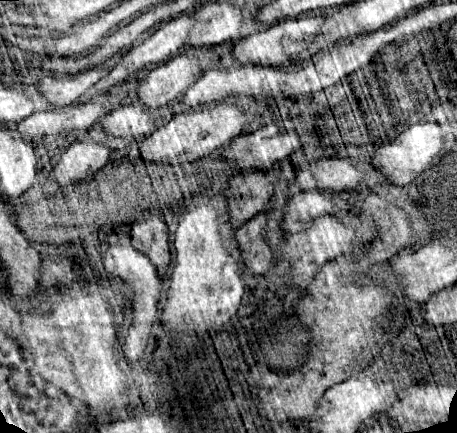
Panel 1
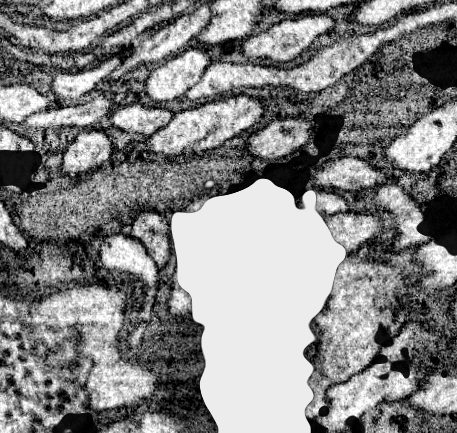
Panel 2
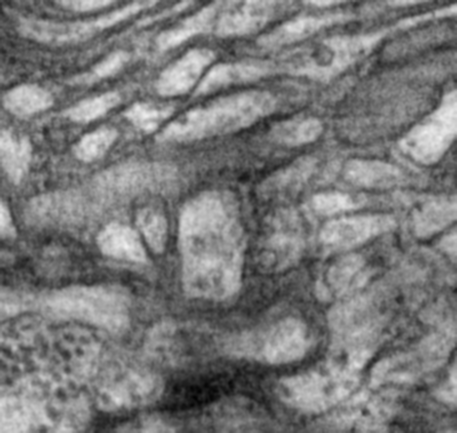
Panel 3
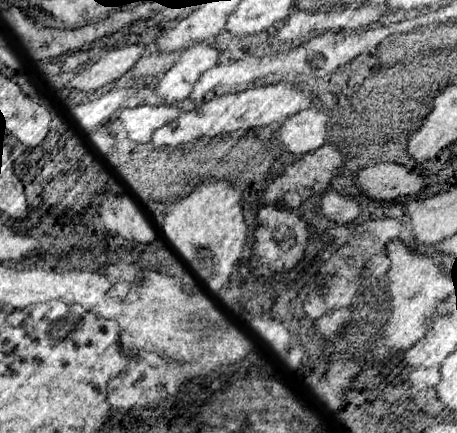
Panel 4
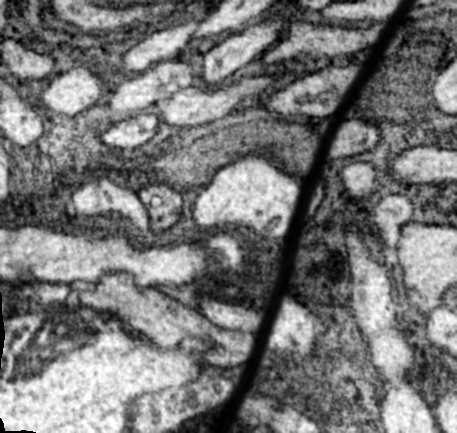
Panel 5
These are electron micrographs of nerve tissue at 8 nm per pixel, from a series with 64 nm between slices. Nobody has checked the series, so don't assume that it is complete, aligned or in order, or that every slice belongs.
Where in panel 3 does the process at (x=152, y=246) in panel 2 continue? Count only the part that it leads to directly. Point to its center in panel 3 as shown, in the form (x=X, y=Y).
(x=152, y=222)

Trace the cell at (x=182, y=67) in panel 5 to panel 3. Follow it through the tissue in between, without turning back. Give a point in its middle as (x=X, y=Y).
(x=84, y=111)

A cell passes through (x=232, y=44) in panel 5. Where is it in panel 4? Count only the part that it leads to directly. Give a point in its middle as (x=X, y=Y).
(x=176, y=85)

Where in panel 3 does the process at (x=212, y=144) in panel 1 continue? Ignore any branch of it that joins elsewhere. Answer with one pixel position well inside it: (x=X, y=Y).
(x=234, y=113)

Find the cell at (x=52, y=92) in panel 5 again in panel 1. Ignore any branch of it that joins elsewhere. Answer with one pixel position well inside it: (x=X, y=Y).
(x=2, y=105)

